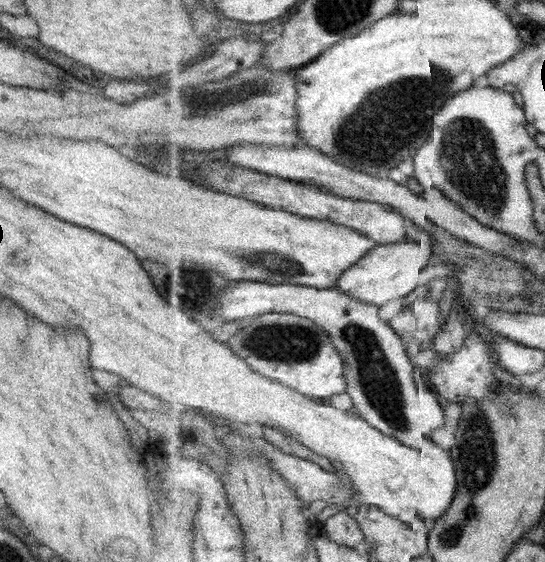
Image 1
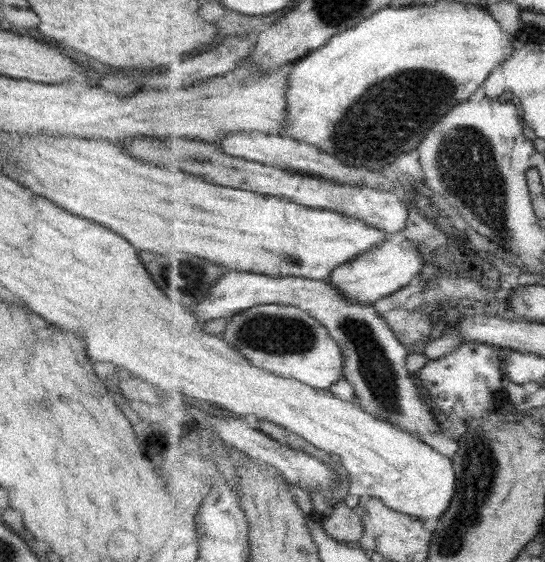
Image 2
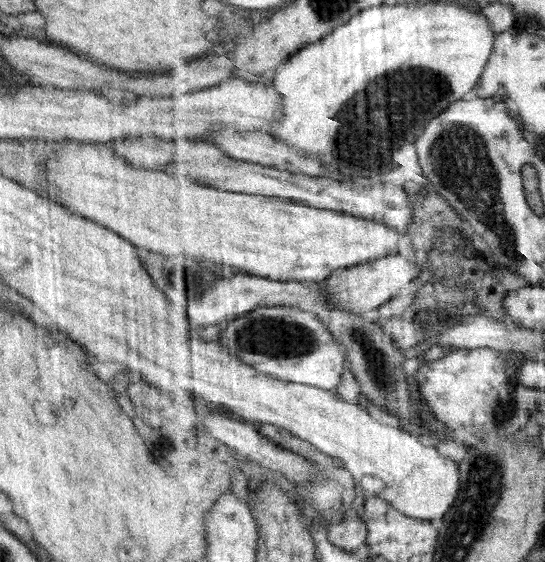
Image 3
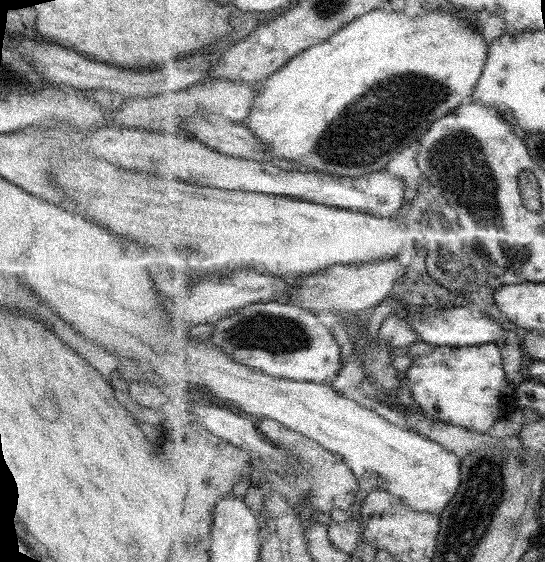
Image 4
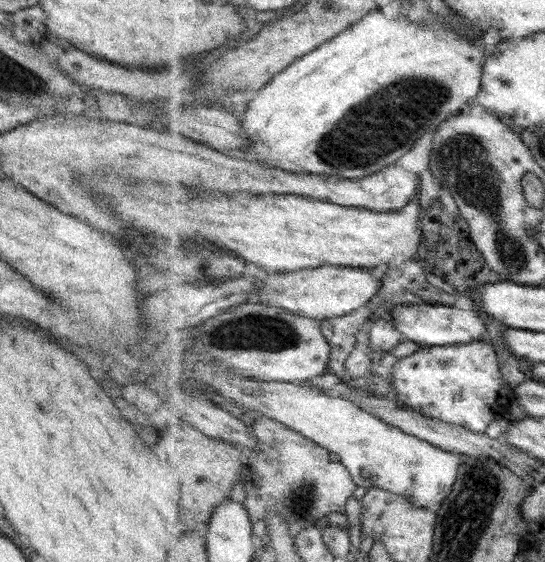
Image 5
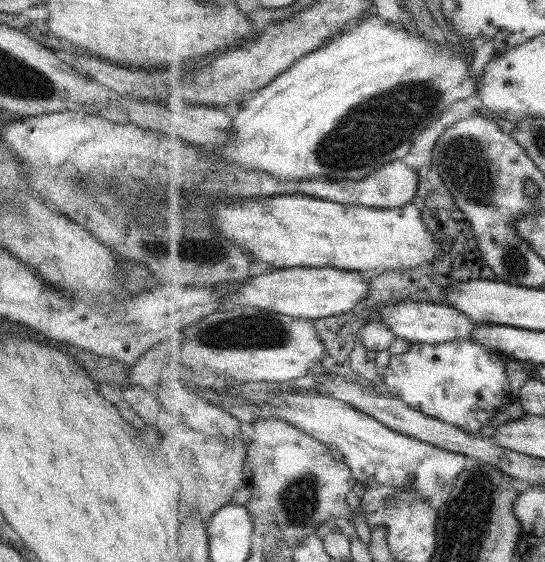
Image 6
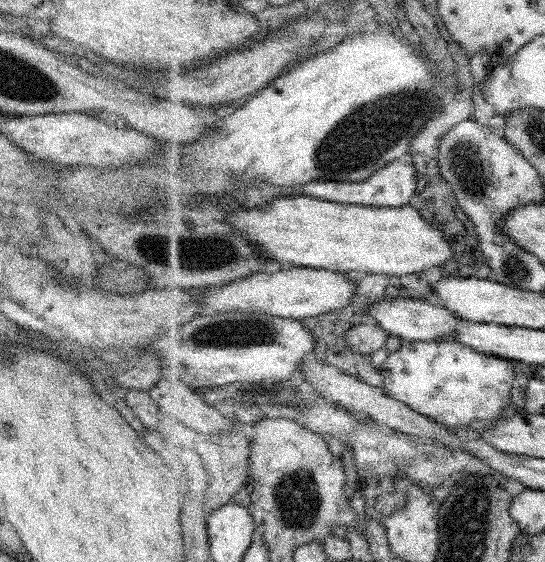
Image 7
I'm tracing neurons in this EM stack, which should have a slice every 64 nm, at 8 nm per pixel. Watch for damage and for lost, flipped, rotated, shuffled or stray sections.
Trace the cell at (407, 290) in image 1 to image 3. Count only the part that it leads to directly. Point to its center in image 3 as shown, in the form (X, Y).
(370, 286)

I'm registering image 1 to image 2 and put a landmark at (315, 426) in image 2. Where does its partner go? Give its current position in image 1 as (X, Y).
(315, 434)

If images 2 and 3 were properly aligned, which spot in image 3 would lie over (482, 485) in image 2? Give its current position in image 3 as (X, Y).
(487, 489)

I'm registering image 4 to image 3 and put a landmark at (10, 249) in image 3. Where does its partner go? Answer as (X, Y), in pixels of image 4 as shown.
(0, 245)

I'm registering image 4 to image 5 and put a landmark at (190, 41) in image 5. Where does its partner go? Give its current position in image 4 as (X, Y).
(185, 41)

